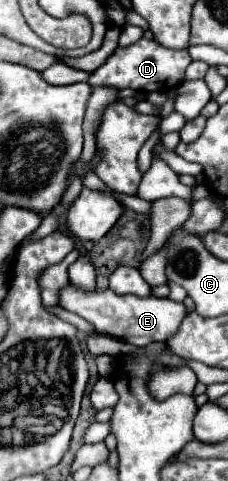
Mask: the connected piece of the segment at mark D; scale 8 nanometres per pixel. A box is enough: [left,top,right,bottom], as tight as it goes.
[87,39,191,93]

